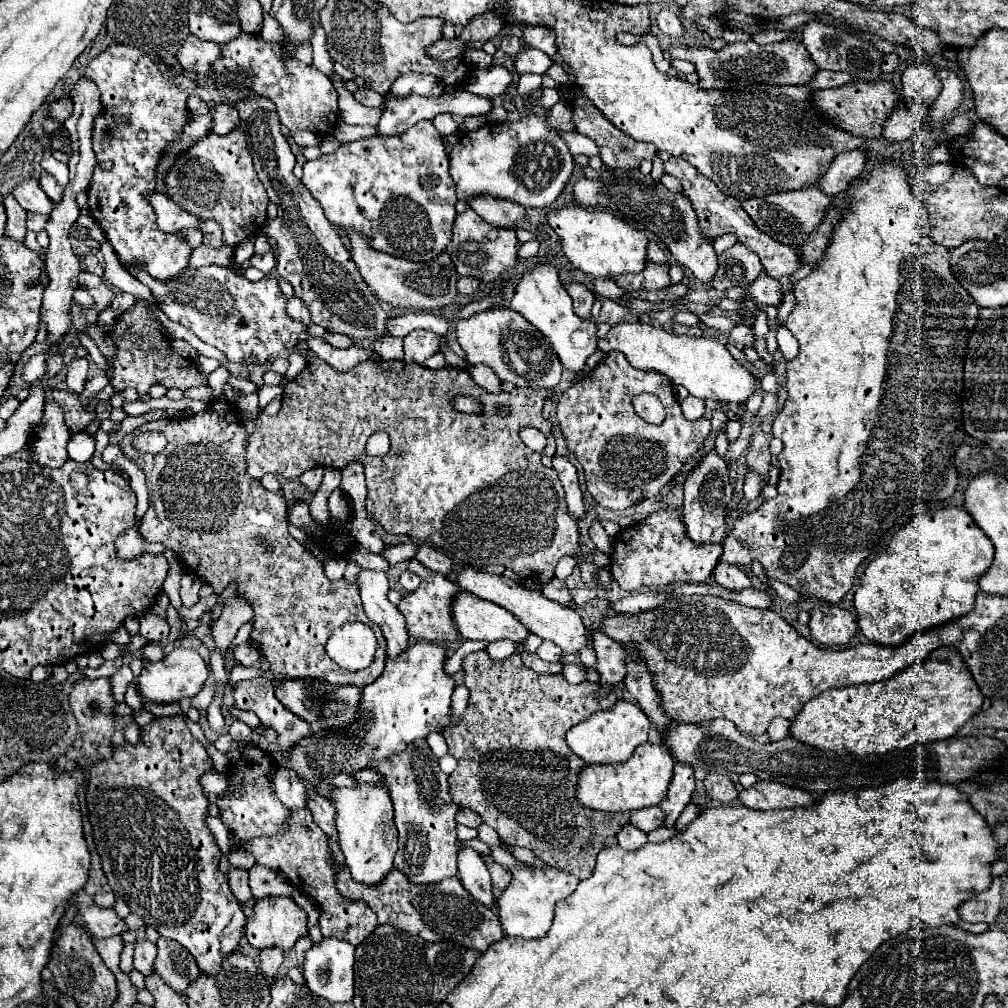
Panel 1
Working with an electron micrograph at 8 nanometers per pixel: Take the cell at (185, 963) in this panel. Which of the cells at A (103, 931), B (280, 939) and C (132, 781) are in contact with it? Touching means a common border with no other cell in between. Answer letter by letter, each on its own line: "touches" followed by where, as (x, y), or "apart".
A: apart
B: apart
C: touches (185, 949)

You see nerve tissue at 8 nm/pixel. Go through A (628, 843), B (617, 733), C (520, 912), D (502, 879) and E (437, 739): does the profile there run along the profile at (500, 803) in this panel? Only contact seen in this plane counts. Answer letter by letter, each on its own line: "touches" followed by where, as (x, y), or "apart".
A: touches (621, 828)
B: touches (578, 723)
C: touches (566, 871)
D: apart
E: touches (445, 742)

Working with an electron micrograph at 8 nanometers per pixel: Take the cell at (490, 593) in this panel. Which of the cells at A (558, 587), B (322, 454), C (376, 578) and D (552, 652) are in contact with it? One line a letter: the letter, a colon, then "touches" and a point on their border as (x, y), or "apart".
A: touches (555, 601)
B: touches (472, 567)
C: apart
D: touches (554, 643)

